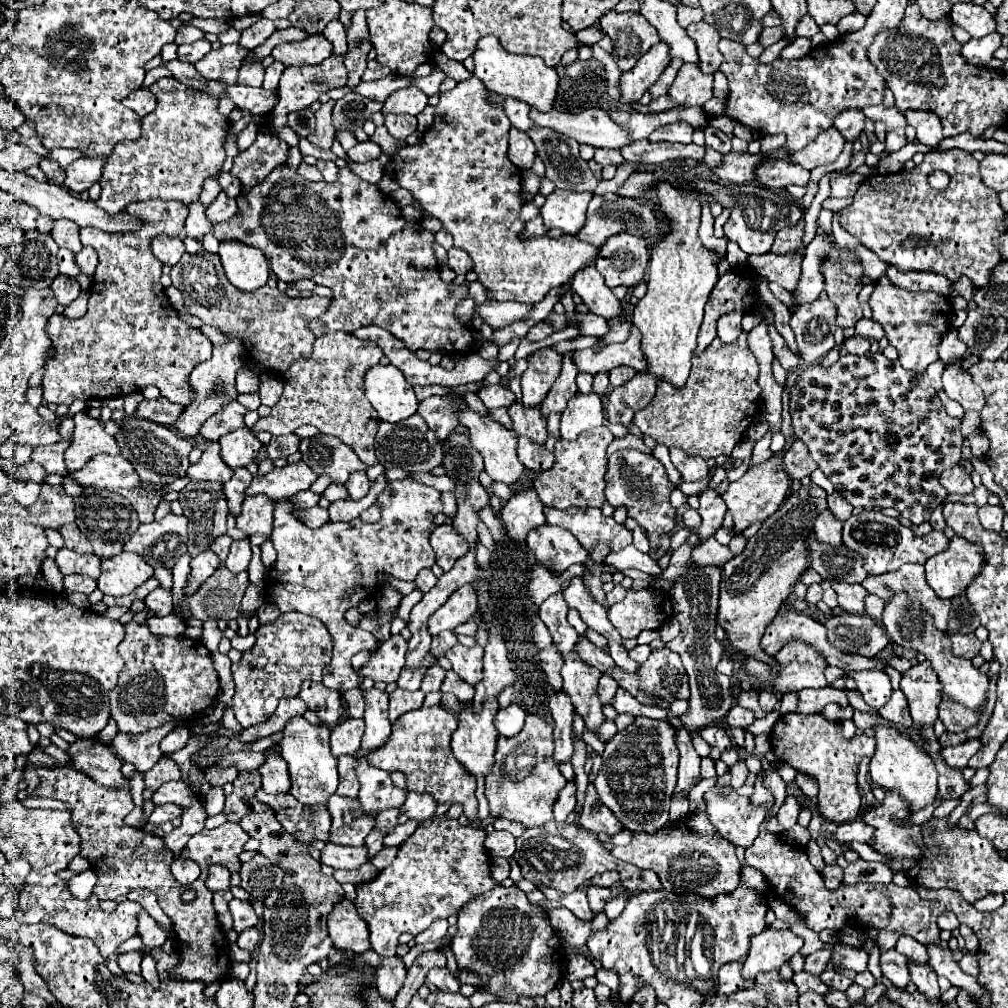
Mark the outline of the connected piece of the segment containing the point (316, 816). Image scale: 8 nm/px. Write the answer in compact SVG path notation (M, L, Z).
M257 789L255 799L269 805L275 813L279 823L285 827L287 833L291 833L301 843L313 843L317 839L329 837L331 827L331 815L325 805L301 805L291 793L277 793L269 795L263 789Z

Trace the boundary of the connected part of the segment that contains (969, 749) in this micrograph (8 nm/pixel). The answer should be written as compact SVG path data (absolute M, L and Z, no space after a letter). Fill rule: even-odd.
M969 739L969 741L965 741L965 743L961 743L961 745L957 745L957 747L943 747L941 749L941 757L943 757L943 761L951 767L951 769L963 769L965 765L967 765L967 761L969 761L969 757L975 753L975 751L979 751L979 739Z

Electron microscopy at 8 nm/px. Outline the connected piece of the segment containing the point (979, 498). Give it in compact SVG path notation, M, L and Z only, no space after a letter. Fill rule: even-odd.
M977 487L973 493L969 493L969 495L947 495L947 499L945 499L945 503L975 503L977 507L981 507L981 505L985 505L987 503L987 497L989 497L989 491L987 491L987 487Z

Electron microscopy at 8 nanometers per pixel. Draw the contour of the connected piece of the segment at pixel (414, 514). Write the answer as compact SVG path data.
M401 479L387 483L376 502L381 507L381 519L377 523L365 523L361 519L329 521L317 529L307 527L293 515L291 499L277 501L273 511L275 529L271 543L277 551L277 561L269 573L269 581L266 580L267 601L277 605L283 613L299 611L327 625L333 635L333 659L327 669L323 669L323 685L337 691L361 687L359 675L351 667L351 657L359 651L375 651L377 647L377 639L369 631L345 621L345 611L377 595L375 579L379 571L413 581L419 569L435 563L429 535L435 529L435 515L443 509L441 493L413 479Z

